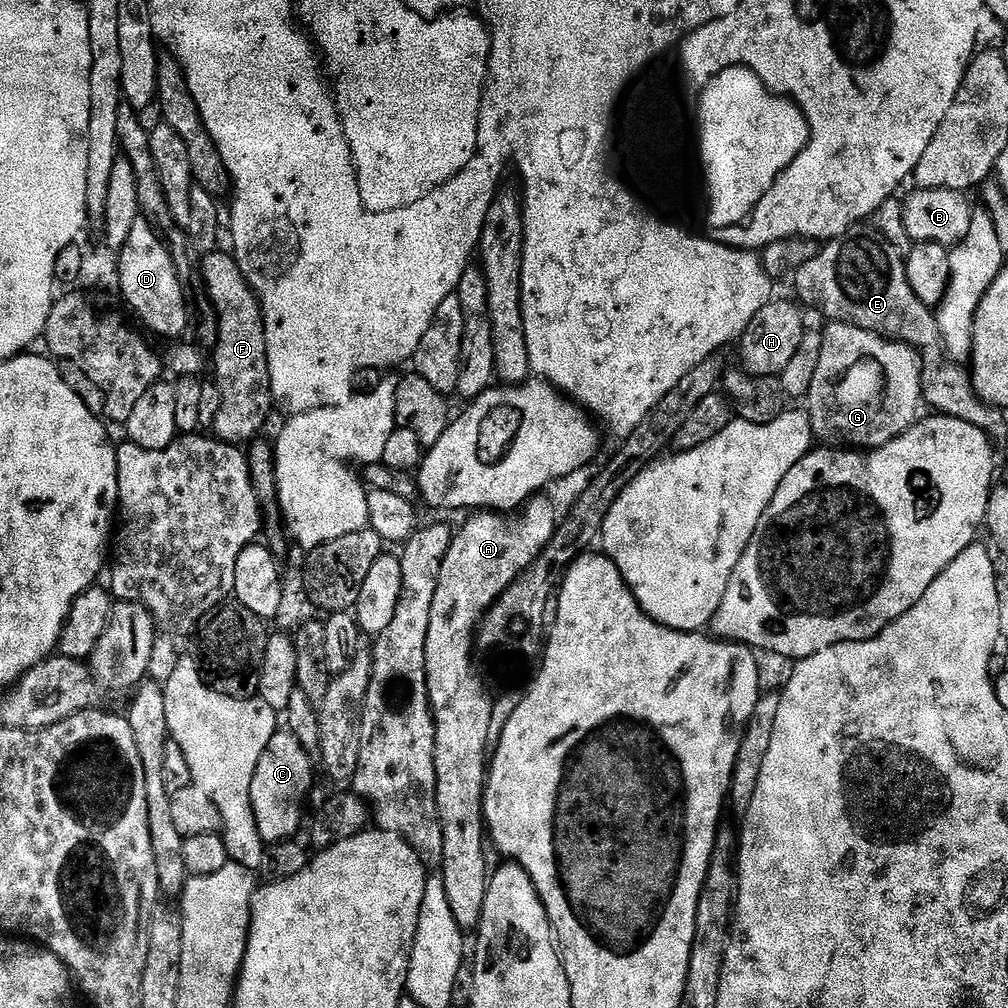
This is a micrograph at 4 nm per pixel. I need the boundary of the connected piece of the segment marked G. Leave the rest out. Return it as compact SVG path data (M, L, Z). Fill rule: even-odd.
M832 322L823 329L822 359L806 397L811 435L824 446L871 450L886 446L921 415L922 356L909 344L889 340L853 324Z

